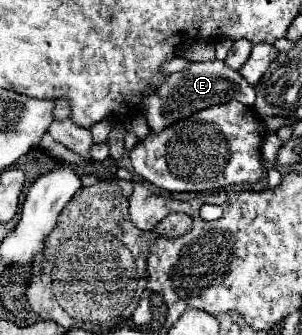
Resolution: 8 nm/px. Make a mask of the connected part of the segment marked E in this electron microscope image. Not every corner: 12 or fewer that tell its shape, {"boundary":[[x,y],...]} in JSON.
{"boundary":[[194,62],[144,100],[152,132],[254,88],[224,62]]}

